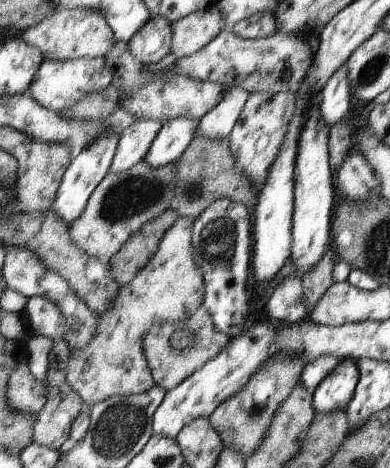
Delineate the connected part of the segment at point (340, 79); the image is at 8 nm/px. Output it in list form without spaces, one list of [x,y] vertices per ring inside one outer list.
[[[345,63],[339,70],[335,70],[335,73],[327,80],[325,88],[321,90],[319,112],[327,130],[331,130],[333,124],[337,124],[348,114],[352,96],[349,73]]]

